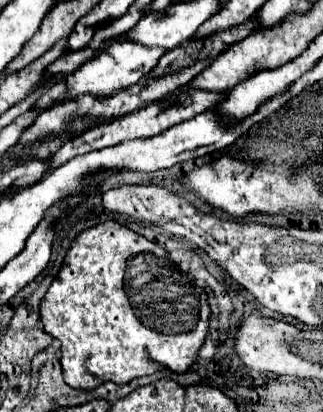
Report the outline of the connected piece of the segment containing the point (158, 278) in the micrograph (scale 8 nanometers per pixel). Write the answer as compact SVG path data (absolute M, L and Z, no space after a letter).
M104 221L104 223L98 223L90 229L84 229L70 245L66 257L64 257L64 263L58 271L58 275L54 277L50 289L46 291L44 299L40 301L40 321L44 325L44 331L50 333L52 337L56 337L62 347L62 371L64 371L64 381L74 387L74 389L92 389L92 387L98 387L100 383L104 381L114 381L118 385L124 385L124 383L130 383L132 379L136 377L144 377L144 375L150 375L156 371L156 367L168 367L176 373L184 373L192 361L196 359L198 355L198 349L200 345L204 343L204 339L208 337L208 315L210 315L210 307L208 307L208 301L206 299L200 299L200 287L196 287L192 283L192 279L188 277L188 273L182 273L178 269L178 265L174 261L170 261L168 253L154 245L152 241L148 241L146 237L130 231L128 227L116 223L116 221Z

